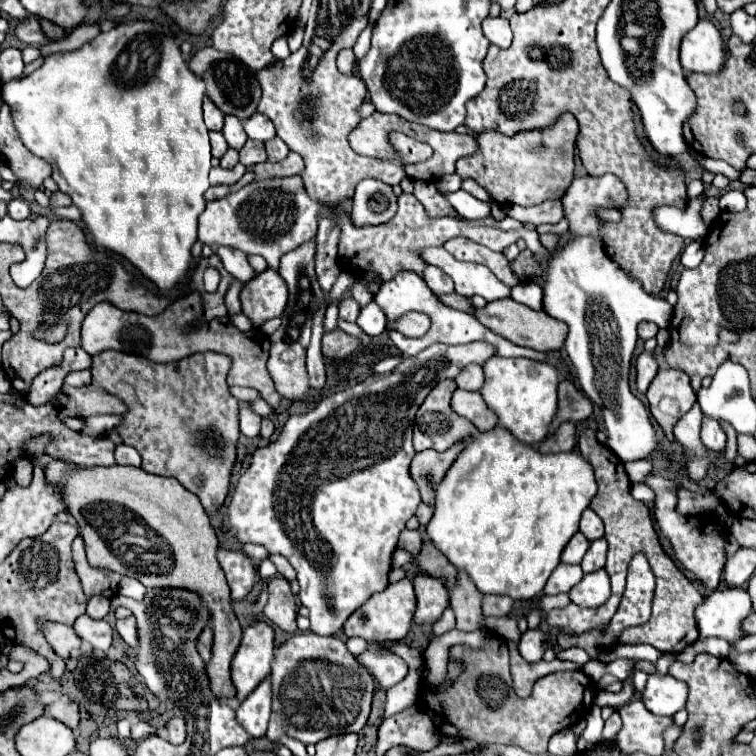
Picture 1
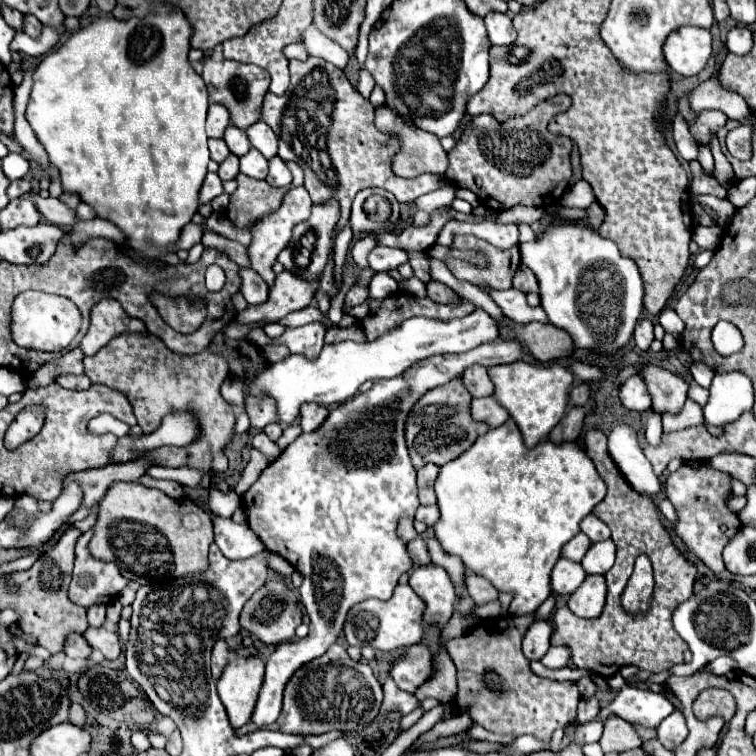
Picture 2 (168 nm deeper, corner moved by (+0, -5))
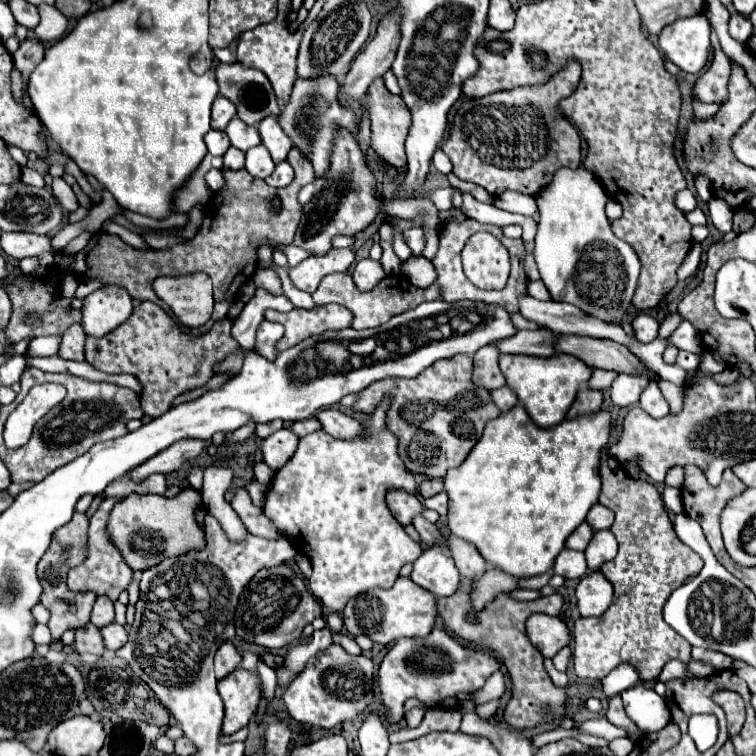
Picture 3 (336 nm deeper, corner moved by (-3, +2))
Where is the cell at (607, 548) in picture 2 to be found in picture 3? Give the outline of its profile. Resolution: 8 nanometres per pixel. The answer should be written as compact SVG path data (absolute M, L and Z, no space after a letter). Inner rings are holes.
M598 530L594 532L588 548L586 548L586 562L590 570L598 570L604 562L612 560L618 552L618 544L616 538L610 530Z

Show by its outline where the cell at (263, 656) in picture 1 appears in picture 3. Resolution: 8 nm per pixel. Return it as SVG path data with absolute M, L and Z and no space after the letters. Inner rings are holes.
M238 668L218 682L218 692L224 700L222 734L234 734L244 728L260 702L260 688L256 676Z

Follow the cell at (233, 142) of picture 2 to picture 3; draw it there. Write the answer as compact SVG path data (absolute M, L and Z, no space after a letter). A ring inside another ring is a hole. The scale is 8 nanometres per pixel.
M240 118L230 120L230 124L226 126L226 134L228 134L232 146L236 146L238 150L244 150L244 152L262 142L260 134L258 134L258 128L244 124Z

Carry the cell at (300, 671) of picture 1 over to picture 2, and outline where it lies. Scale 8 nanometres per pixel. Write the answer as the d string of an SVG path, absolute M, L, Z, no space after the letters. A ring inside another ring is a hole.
M333 643L329 647L329 651L325 651L325 655L317 657L311 665L305 663L305 667L301 667L301 669L297 669L293 673L291 681L285 685L283 709L281 709L281 715L277 719L277 725L279 725L279 731L287 733L287 735L321 735L325 731L339 729L339 721L345 721L345 731L351 731L357 725L369 723L369 721L373 721L377 717L381 699L383 699L381 683L373 675L373 669L367 663L353 661L347 655L343 645Z

